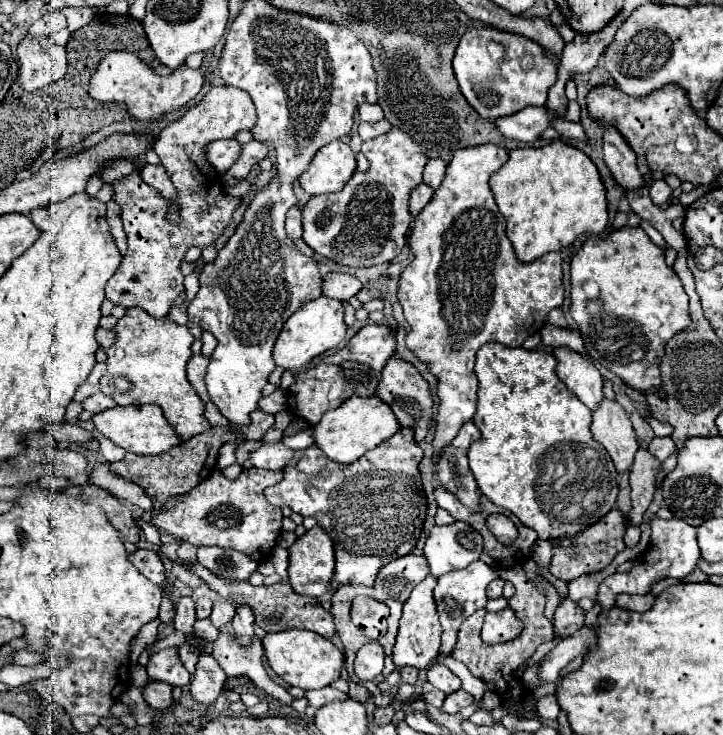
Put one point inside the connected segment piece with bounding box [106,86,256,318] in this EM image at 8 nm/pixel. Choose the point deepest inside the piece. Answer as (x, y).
(149, 276)

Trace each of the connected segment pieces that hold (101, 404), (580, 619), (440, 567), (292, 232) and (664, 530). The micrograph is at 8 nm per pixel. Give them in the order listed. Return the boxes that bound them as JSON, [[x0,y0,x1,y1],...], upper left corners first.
[[82,392,118,414],[554,598,586,638],[424,522,482,578],[286,204,302,240],[596,516,700,612]]

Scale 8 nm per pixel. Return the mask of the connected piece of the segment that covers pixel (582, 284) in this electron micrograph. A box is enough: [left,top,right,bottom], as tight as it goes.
[570,228,690,392]

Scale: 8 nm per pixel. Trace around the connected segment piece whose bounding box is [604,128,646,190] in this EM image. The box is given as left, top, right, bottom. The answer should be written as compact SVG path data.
M606 128L604 132L604 162L622 188L640 190L646 184L644 176L636 168L634 152L630 152L626 140L622 140L622 136L618 136L612 128Z

